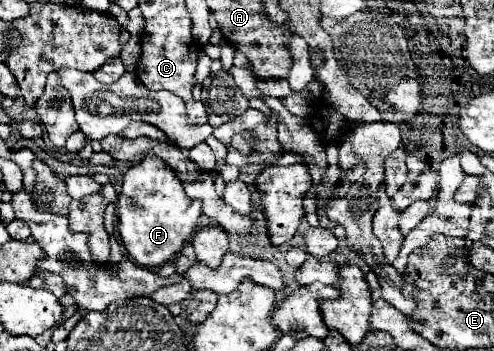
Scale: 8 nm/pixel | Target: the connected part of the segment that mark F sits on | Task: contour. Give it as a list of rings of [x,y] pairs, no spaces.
[[[147,154],[131,166],[123,176],[121,194],[117,200],[117,232],[127,248],[127,254],[141,266],[157,268],[173,258],[195,232],[201,216],[201,200],[191,200],[177,174],[169,170],[161,158]]]

